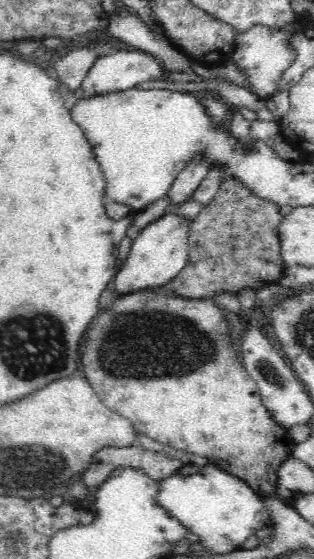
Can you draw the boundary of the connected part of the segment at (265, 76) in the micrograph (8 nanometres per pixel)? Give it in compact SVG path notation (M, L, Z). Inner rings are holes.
M256 25L243 34L236 33L235 49L230 60L238 65L238 69L242 69L242 73L246 73L250 81L250 92L267 99L276 93L278 82L296 55L297 52L290 47L290 35L286 31L276 26Z

